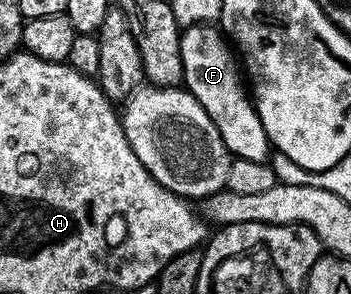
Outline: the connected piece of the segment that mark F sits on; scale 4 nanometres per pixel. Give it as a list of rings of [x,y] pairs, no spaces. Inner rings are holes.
[[[214,24],[185,27],[180,40],[180,60],[184,60],[182,80],[185,89],[198,101],[200,108],[208,112],[212,124],[216,124],[216,132],[220,132],[220,140],[224,140],[231,155],[266,162],[271,157],[272,147],[264,132],[264,124],[260,124],[258,109],[244,81],[239,59],[225,33]]]

